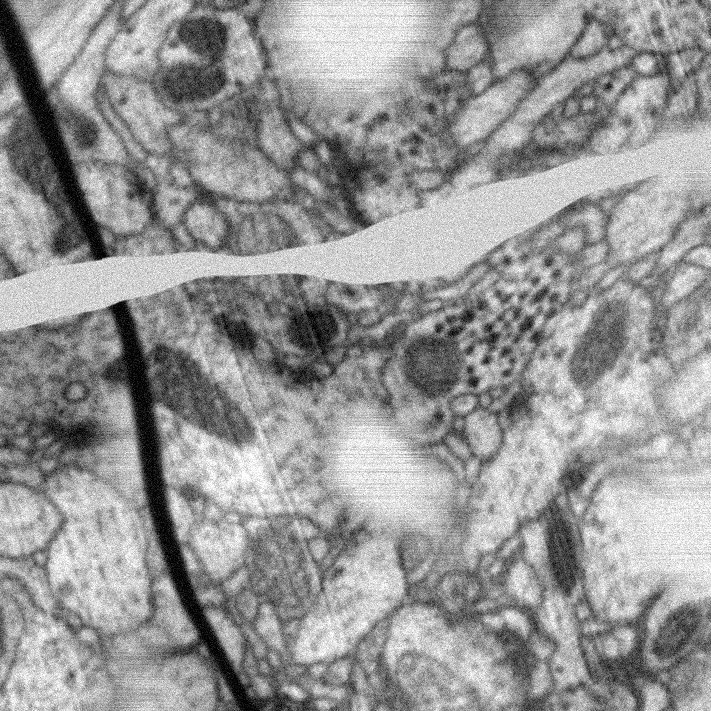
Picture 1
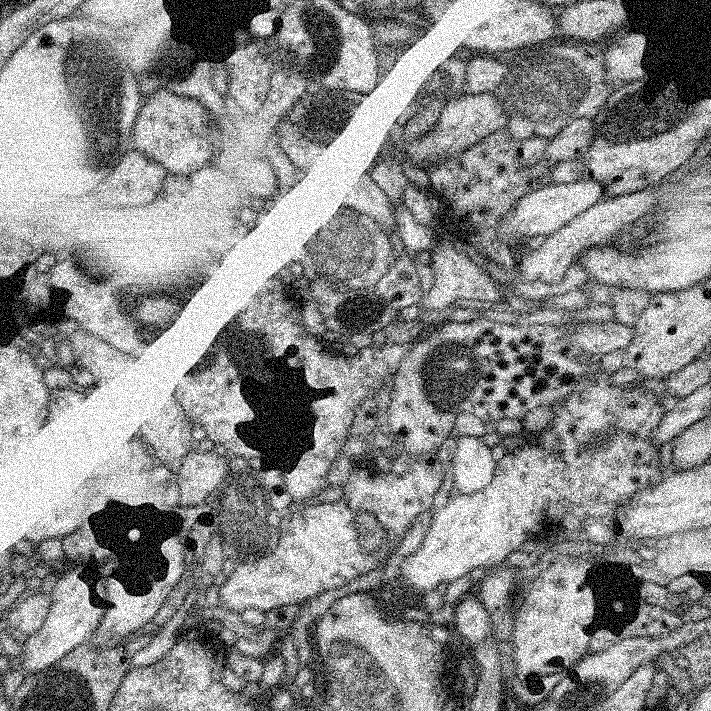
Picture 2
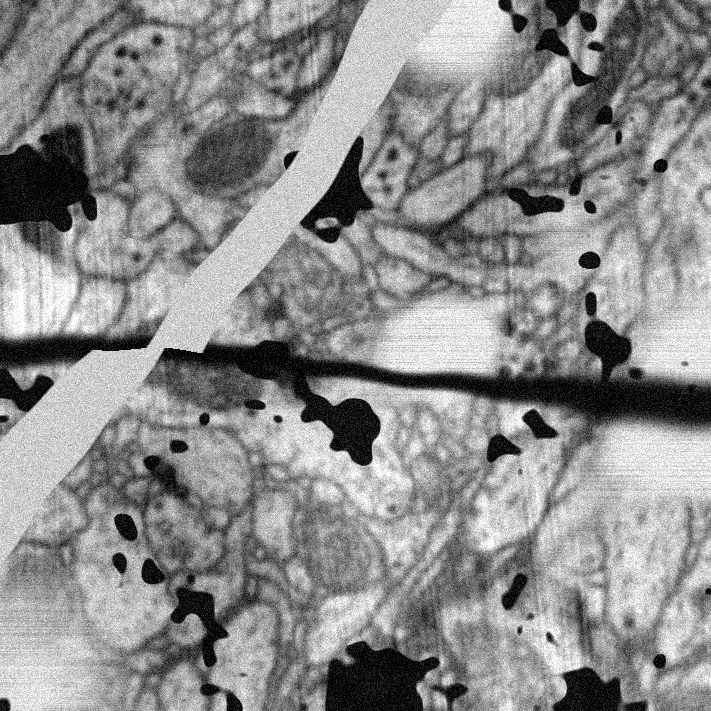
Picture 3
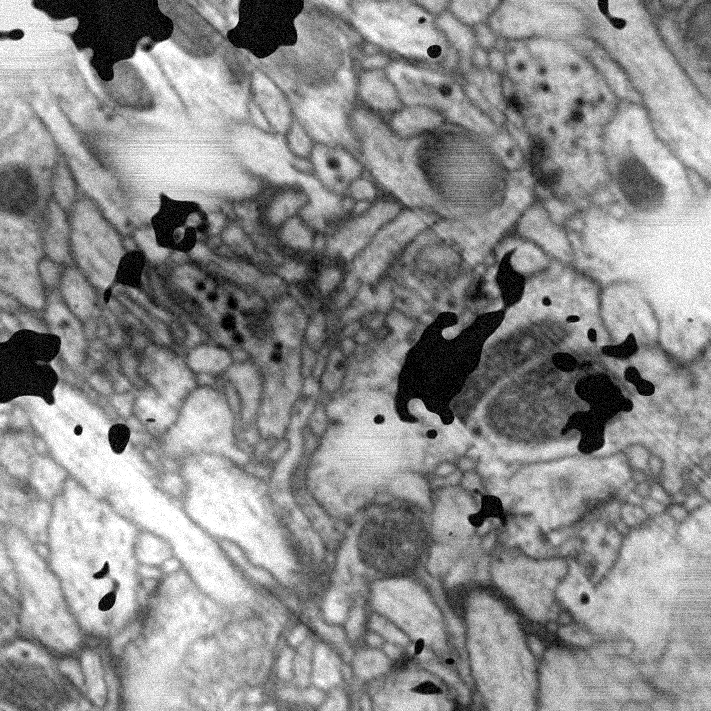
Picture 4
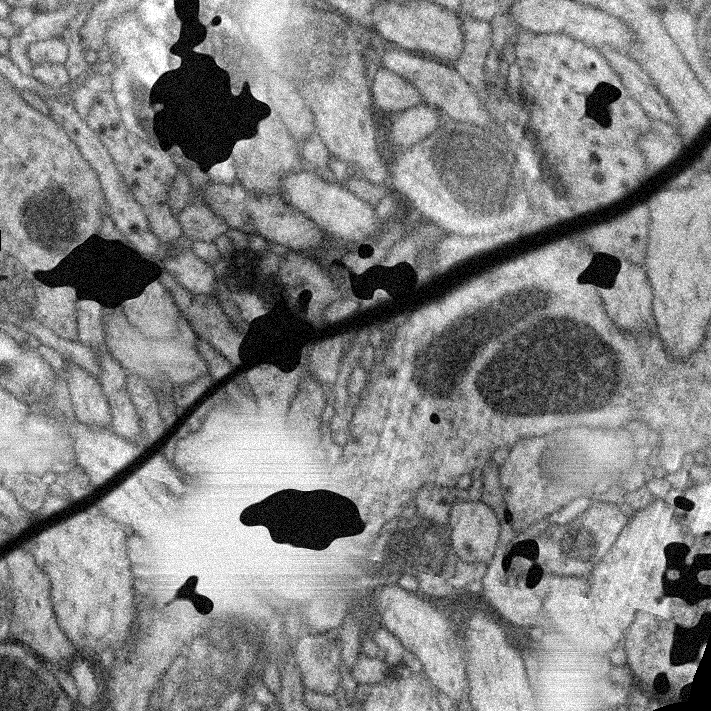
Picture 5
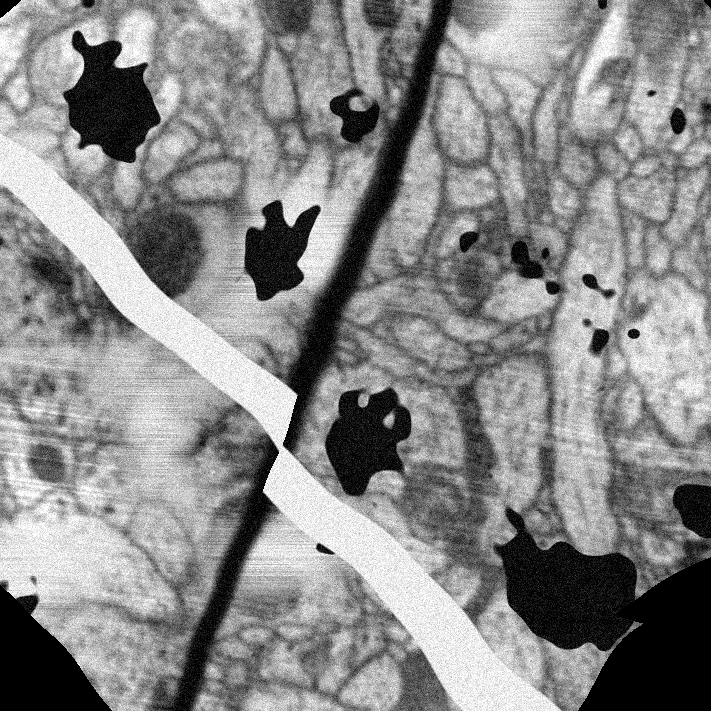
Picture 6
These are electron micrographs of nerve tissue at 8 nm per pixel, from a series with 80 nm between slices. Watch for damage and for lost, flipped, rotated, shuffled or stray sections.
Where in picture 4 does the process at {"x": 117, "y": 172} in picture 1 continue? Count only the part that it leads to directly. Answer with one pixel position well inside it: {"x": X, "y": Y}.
{"x": 607, "y": 246}

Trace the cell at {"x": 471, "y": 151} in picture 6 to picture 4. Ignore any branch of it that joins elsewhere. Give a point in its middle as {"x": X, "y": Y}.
{"x": 98, "y": 250}

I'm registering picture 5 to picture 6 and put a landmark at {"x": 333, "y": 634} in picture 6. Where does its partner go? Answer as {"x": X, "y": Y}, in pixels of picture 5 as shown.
{"x": 547, "y": 536}

